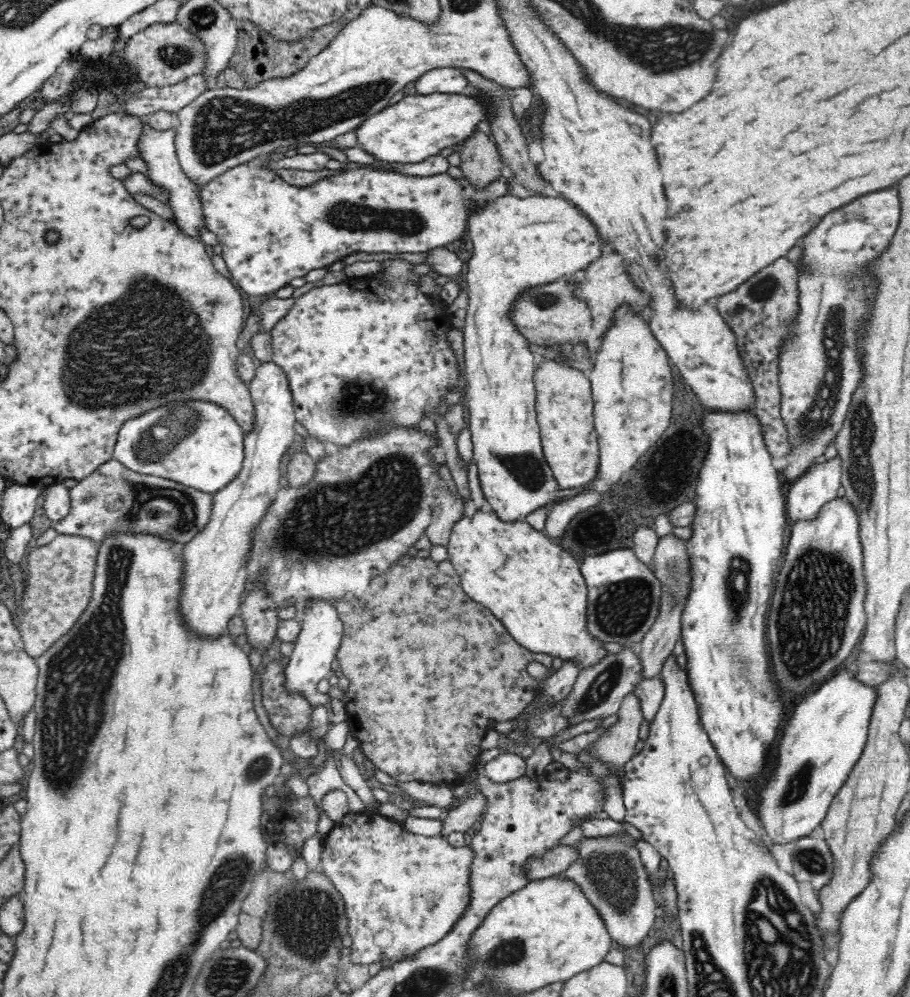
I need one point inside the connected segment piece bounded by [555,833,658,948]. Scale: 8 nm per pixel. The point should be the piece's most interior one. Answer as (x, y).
(609, 870)

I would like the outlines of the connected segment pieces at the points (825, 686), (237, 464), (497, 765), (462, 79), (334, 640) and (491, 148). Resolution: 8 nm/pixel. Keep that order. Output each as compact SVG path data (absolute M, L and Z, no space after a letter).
M846 670L830 676L795 710L778 742L776 766L762 784L756 812L764 832L775 844L809 836L826 816L838 790L849 778L866 744L876 689L854 679Z
M176 401L128 420L118 431L113 458L137 473L168 479L211 495L242 468L244 431L226 409L206 401Z
M510 751L500 752L486 764L486 776L494 783L506 783L522 777L526 771L526 758Z
M444 67L424 72L424 75L414 82L414 90L418 95L432 93L460 94L469 85L468 78L464 76L462 68Z
M310 601L304 609L301 622L302 630L296 639L294 649L284 666L284 691L298 693L308 699L312 708L317 706L330 707L331 698L318 691L318 682L330 676L332 662L337 659L337 650L342 640L344 627L337 608L328 601Z
M479 130L460 145L459 153L463 176L476 189L486 188L505 175L499 148Z

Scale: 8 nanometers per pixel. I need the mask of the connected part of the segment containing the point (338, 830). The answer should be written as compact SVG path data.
M349 813L344 816L340 822L335 824L335 828L323 839L323 852L321 855L321 863L319 870L326 874L334 883L336 889L341 894L344 907L346 908L346 917L348 917L347 933L352 939L350 946L350 961L355 966L368 966L373 962L382 962L383 960L393 960L400 962L404 959L413 959L423 948L442 940L448 934L459 918L468 910L470 902L472 902L470 888L470 873L474 862L475 852L470 846L452 846L448 843L446 837L426 837L424 835L413 834L406 829L404 824L396 820L392 820L381 814L371 813Z

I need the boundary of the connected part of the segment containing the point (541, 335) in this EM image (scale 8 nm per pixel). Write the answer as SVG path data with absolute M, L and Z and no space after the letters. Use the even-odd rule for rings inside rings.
M566 279L548 282L546 285L521 292L509 310L509 318L518 332L524 335L524 338L540 346L562 344L568 340L586 342L590 326L592 326L592 316L586 304L573 296Z

